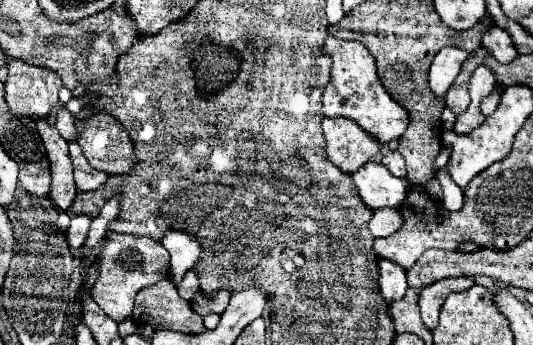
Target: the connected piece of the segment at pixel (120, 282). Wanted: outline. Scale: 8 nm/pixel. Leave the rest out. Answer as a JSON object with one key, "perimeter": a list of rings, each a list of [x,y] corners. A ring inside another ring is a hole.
{"perimeter":[[[107,233],[99,253],[95,255],[95,263],[99,265],[99,277],[91,287],[91,297],[113,321],[119,323],[131,317],[135,295],[143,287],[159,283],[161,279],[167,277],[169,255],[167,249],[161,243],[155,243],[153,239]]]}

